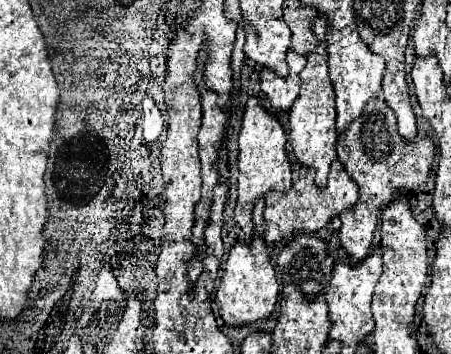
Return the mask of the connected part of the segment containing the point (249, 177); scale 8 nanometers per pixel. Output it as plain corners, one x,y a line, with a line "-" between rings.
255,97
247,101
243,121
241,121
241,133
239,133
239,181
237,181
237,207
235,207
235,221
239,225
239,239
245,243
251,243
253,233
253,205
255,199
265,197
269,191
289,193
291,189
291,165
287,161
285,153
285,131
283,125
271,117

